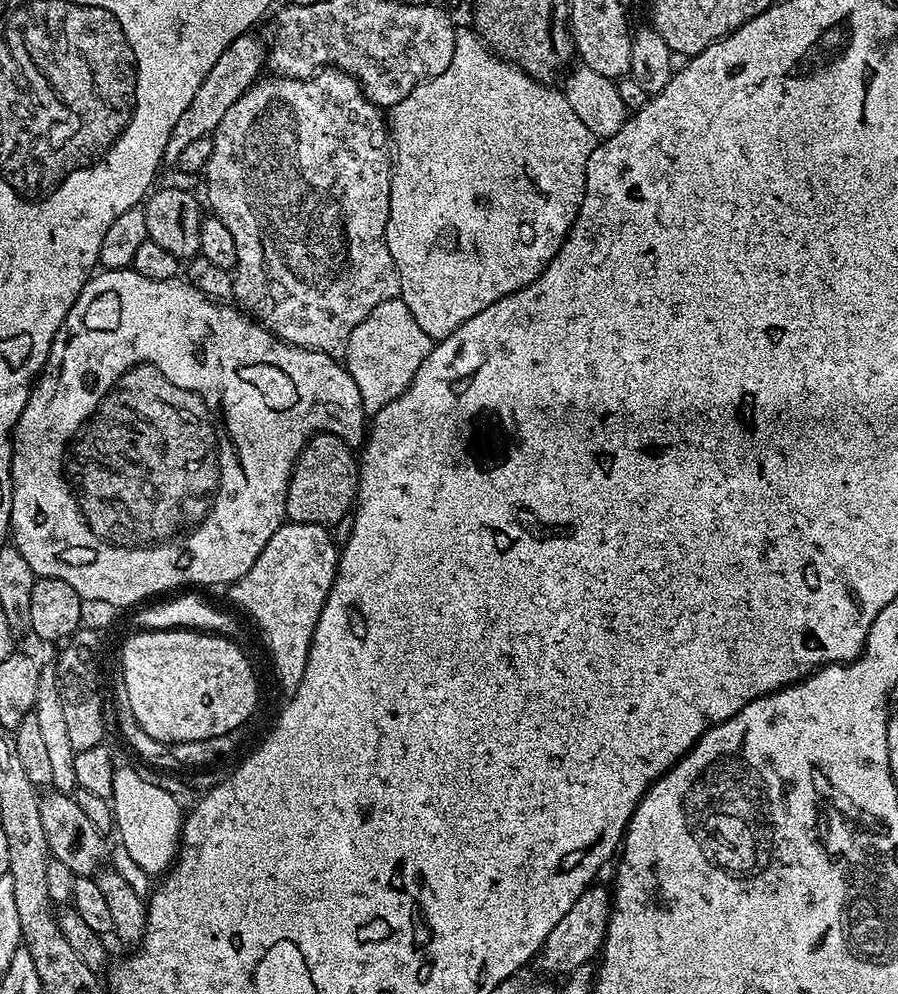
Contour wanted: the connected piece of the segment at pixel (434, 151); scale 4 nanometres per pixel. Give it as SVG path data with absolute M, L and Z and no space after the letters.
M471 27L456 29L454 42L454 58L450 58L450 66L438 74L438 78L419 84L402 102L390 109L390 140L394 145L394 175L390 186L390 218L386 222L386 246L390 250L390 258L394 258L394 266L400 275L399 299L406 302L410 314L414 314L414 322L426 330L426 334L439 342L445 340L462 322L470 322L474 314L482 314L486 306L494 306L498 298L506 294L514 294L528 287L542 274L542 270L558 254L558 250L572 229L574 218L580 209L586 186L586 162L590 162L590 154L594 147L594 138L590 130L586 130L582 118L574 114L570 102L566 102L563 91L556 92L552 86L545 86L541 81L528 77L521 68L517 68L501 60Z

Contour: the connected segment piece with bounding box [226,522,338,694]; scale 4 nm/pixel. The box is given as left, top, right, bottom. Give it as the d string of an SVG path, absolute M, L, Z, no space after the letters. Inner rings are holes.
M285 522L270 538L270 542L266 542L254 566L250 566L242 578L227 585L229 598L241 609L236 608L260 627L264 644L276 667L276 676L285 693L295 692L302 682L310 642L336 577L337 559L338 544L328 528L317 524Z

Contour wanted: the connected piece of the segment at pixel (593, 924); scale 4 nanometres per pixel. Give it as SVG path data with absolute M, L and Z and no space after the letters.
M590 886L566 910L566 915L554 930L546 938L543 948L538 953L538 964L544 972L549 972L552 976L563 978L569 972L578 970L578 966L587 964L597 959L598 953L604 944L604 934L608 929L608 916L612 913L613 893L604 888Z

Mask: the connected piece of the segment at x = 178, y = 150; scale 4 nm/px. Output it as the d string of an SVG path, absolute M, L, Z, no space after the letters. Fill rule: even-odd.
M245 34L234 38L234 42L230 42L230 46L222 50L222 54L218 54L218 62L214 62L210 74L206 74L202 86L194 94L194 102L190 102L182 118L174 122L174 130L170 130L170 138L166 142L163 163L175 165L178 157L182 155L182 150L190 142L211 136L218 122L222 122L226 110L230 110L230 106L234 106L234 102L238 102L238 98L242 98L242 94L246 94L246 90L261 79L265 68L266 44L263 39L260 41L256 34Z

